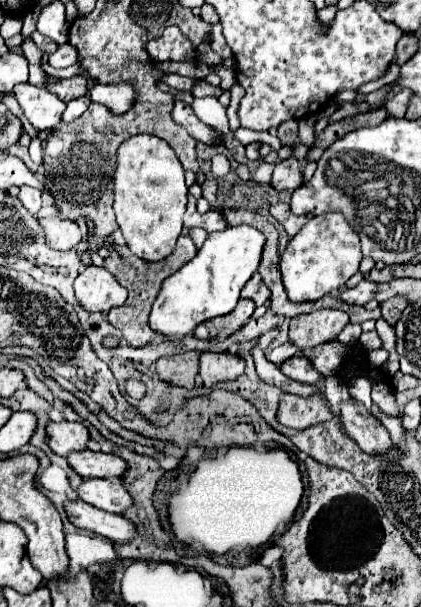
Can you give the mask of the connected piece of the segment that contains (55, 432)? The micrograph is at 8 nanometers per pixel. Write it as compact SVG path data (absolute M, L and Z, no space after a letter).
M48 422L46 444L54 454L66 456L72 450L84 450L88 444L88 430L82 422Z

